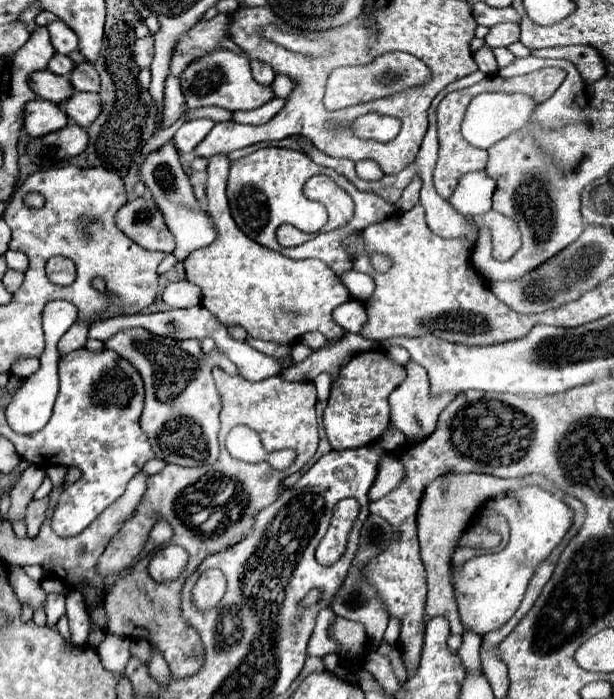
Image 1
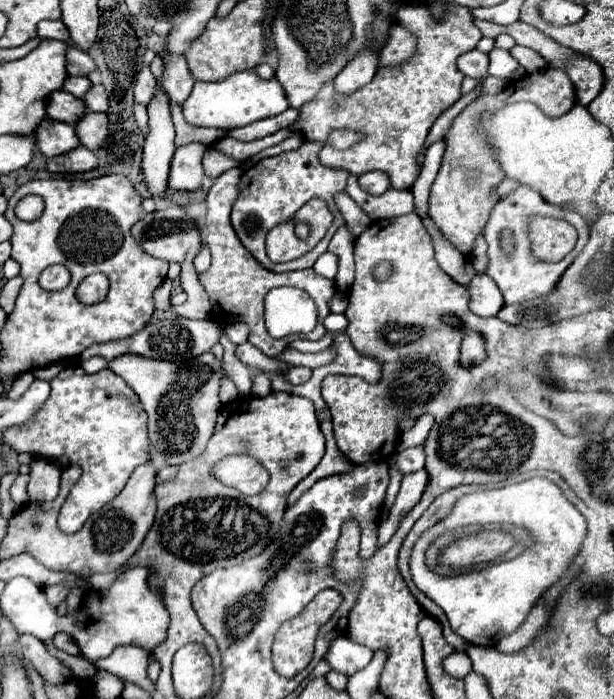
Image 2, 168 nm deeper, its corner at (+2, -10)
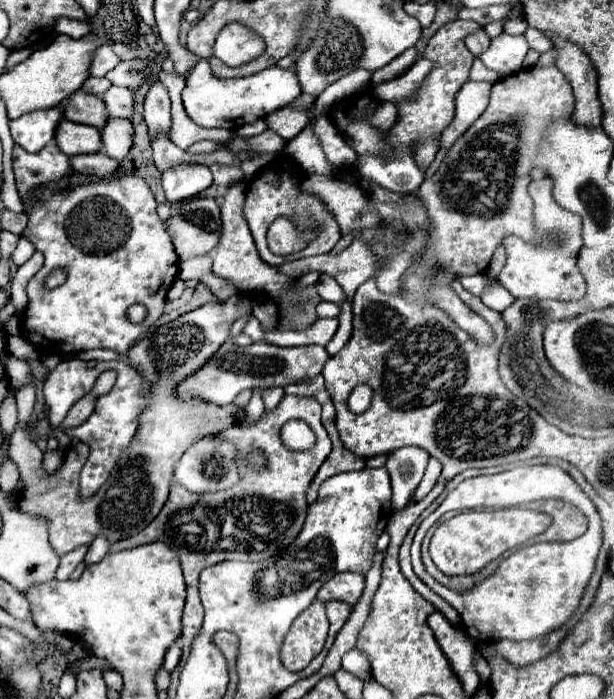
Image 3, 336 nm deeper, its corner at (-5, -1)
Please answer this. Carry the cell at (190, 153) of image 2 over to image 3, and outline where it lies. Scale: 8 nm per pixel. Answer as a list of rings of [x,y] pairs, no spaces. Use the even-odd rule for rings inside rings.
[[[174,165],[162,175],[162,187],[170,203],[192,199],[210,185],[212,173],[208,165]]]

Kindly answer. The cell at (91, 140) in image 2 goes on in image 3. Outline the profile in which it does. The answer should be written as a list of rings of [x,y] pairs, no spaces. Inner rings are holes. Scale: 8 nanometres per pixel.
[[[108,117],[108,121],[100,129],[100,135],[102,135],[102,151],[112,159],[122,159],[128,155],[128,149],[132,145],[134,127],[128,119]]]

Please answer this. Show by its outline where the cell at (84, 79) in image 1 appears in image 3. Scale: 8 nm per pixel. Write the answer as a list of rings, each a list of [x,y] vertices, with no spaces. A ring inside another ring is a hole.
[[[112,85],[106,93],[104,99],[106,103],[106,111],[110,117],[130,117],[132,115],[132,105],[134,105],[134,93],[130,89],[124,87],[116,87]]]

